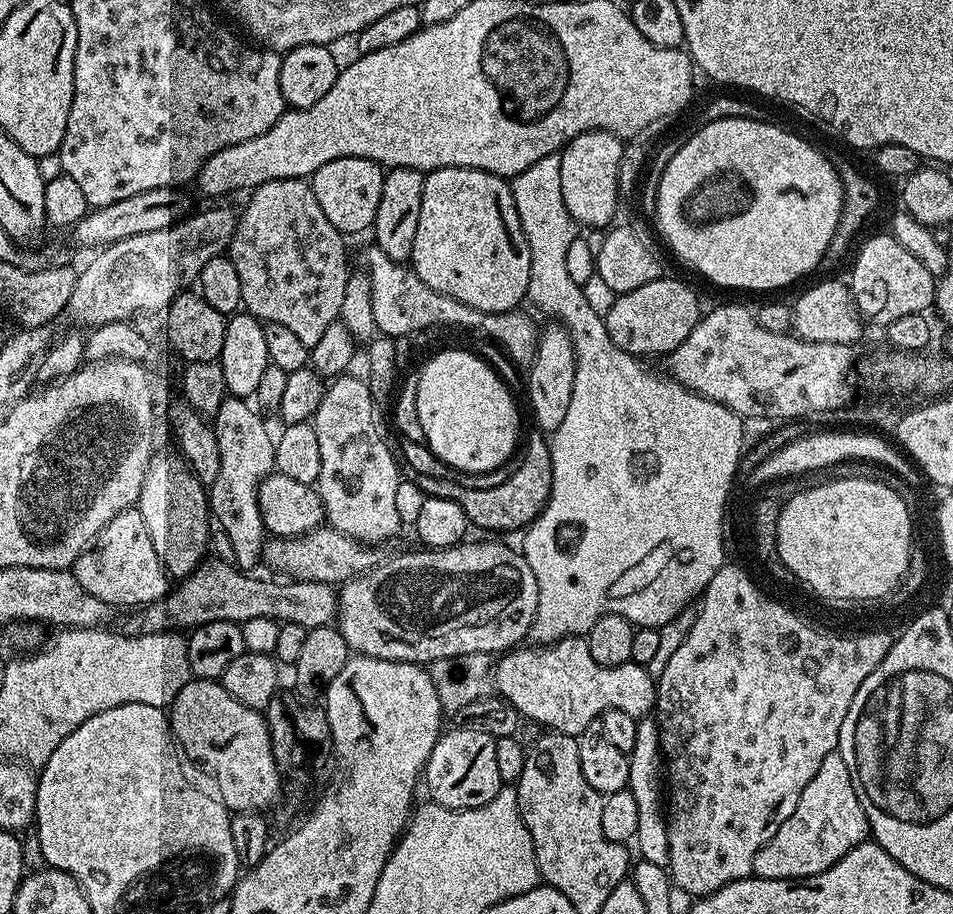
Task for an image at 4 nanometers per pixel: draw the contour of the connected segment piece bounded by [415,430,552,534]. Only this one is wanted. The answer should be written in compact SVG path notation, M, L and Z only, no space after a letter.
M532 430L523 441L524 457L517 468L509 471L506 482L502 486L494 486L490 490L470 490L470 486L458 486L458 482L446 482L446 478L430 478L426 474L415 477L415 482L425 496L450 498L462 506L469 525L473 529L485 528L485 533L516 532L527 529L537 520L541 512L548 505L552 493L552 450L545 433Z

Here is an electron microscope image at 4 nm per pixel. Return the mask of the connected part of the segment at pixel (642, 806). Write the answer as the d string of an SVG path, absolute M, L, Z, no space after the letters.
M644 718L638 723L638 742L634 744L634 750L628 758L630 766L630 778L627 791L634 794L634 802L638 802L638 830L634 847L637 848L639 859L646 862L654 862L654 866L665 866L670 858L670 842L668 841L668 821L666 819L666 792L662 787L662 753L660 750L660 728L655 719Z

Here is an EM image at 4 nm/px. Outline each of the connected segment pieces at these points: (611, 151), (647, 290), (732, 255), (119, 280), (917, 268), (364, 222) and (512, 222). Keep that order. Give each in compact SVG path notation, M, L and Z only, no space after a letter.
M583 132L565 144L559 153L562 198L566 202L566 210L570 210L577 225L586 224L589 229L603 229L613 223L616 202L621 199L619 164L622 162L625 147L625 141L613 132Z
M661 278L646 286L638 286L638 290L619 293L603 318L606 330L616 345L637 358L645 358L648 355L663 357L674 351L690 330L694 330L701 315L700 300L690 285L680 280Z
M722 118L701 123L701 128L692 137L685 139L680 145L678 154L670 158L658 186L658 198L654 219L664 235L666 243L680 260L685 260L696 272L701 272L708 280L713 280L720 288L745 288L748 292L768 292L771 288L784 288L795 282L799 276L812 272L823 261L826 250L830 246L830 238L834 238L834 230L842 214L844 187L840 181L837 165L831 164L812 144L807 144L800 136L779 128L776 124L768 124L767 119L751 120L750 118Z
M208 208L197 216L185 215L183 220L176 221L166 230L134 234L99 249L88 267L79 273L67 311L76 315L78 323L89 326L131 321L135 312L163 313L175 296L191 289L199 281L202 266L206 266L210 258L227 253L232 236L236 233L237 219L237 213L232 213L228 208Z
M884 234L870 237L861 246L852 268L850 287L861 317L868 322L877 320L880 326L886 326L894 322L894 318L902 318L902 314L927 313L936 298L936 282L937 277L932 276L910 250L902 250L891 234Z
M334 158L334 162L326 162L326 166L322 166L311 176L310 183L314 198L318 198L318 206L322 206L322 214L330 218L339 232L367 233L378 214L384 174L385 169L381 165L366 158Z
M436 168L427 173L422 186L422 210L418 214L418 234L414 234L414 250L410 261L412 271L440 296L449 296L479 312L511 312L525 303L530 286L530 246L526 242L526 234L522 230L522 222L518 218L518 210L514 206L511 183L505 177L495 176L480 168Z

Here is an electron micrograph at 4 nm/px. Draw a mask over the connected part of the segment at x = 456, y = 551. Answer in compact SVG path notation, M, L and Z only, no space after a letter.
M484 538L477 544L461 542L453 548L434 548L431 550L419 550L420 552L404 552L401 556L392 556L381 559L376 567L352 580L347 580L338 592L338 627L346 638L349 649L361 656L373 656L383 660L397 660L407 664L419 664L431 666L438 660L455 661L466 656L483 656L485 654L503 654L515 649L521 643L523 636L527 637L532 631L532 623L538 610L538 582L534 582L534 570L526 562L526 558L516 549L507 548L504 544L495 544L495 539Z

